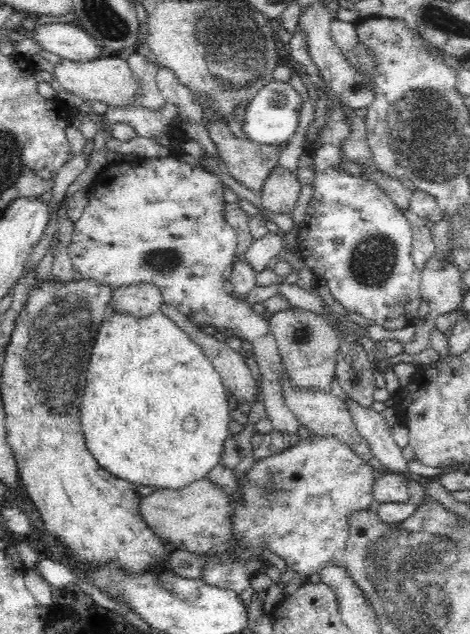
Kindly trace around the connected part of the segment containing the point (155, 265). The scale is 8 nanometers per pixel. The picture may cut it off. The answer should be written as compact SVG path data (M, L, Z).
M168 155L163 158L144 158L139 157L132 163L114 163L110 165L108 169L103 170L104 175L101 174L96 178L89 186L89 202L85 207L80 218L75 222L74 233L71 237L71 244L69 245L69 254L71 262L74 266L74 273L77 275L77 279L98 281L100 284L110 286L112 290L119 289L123 286L137 285L137 284L151 284L158 287L158 290L162 293L163 304L176 307L183 315L186 315L193 323L200 326L212 325L218 330L234 330L234 333L238 335L241 340L247 340L254 346L253 356L258 362L261 373L261 391L263 393L263 401L266 410L267 419L272 422L273 430L280 431L282 433L290 434L290 436L298 435L298 429L300 427L299 421L295 419L295 416L286 407L286 402L283 398L281 388L281 377L284 371L284 365L282 357L280 356L276 339L270 332L269 322L263 319L262 315L258 315L253 311L252 305L241 300L236 300L233 296L228 295L224 291L224 271L232 260L237 256L237 233L236 230L225 220L223 214L223 205L226 203L223 196L223 191L226 186L222 181L213 174L208 172L204 168L192 166L186 162L182 162L179 157Z

